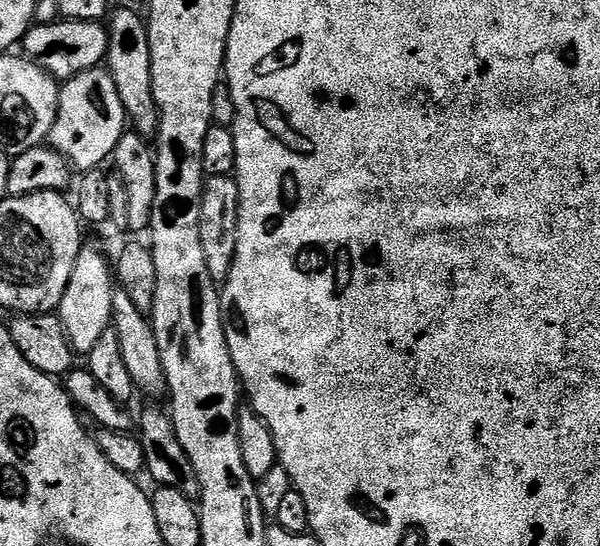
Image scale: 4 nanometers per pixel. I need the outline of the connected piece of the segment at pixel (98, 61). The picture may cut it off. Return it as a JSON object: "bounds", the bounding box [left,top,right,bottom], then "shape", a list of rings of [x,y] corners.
{"bounds":[23,18,109,80],"shape":[[[71,18],[58,20],[46,26],[30,26],[23,39],[23,54],[53,78],[68,80],[88,70],[98,69],[105,61],[108,43],[109,31],[101,22],[84,22]]]}

